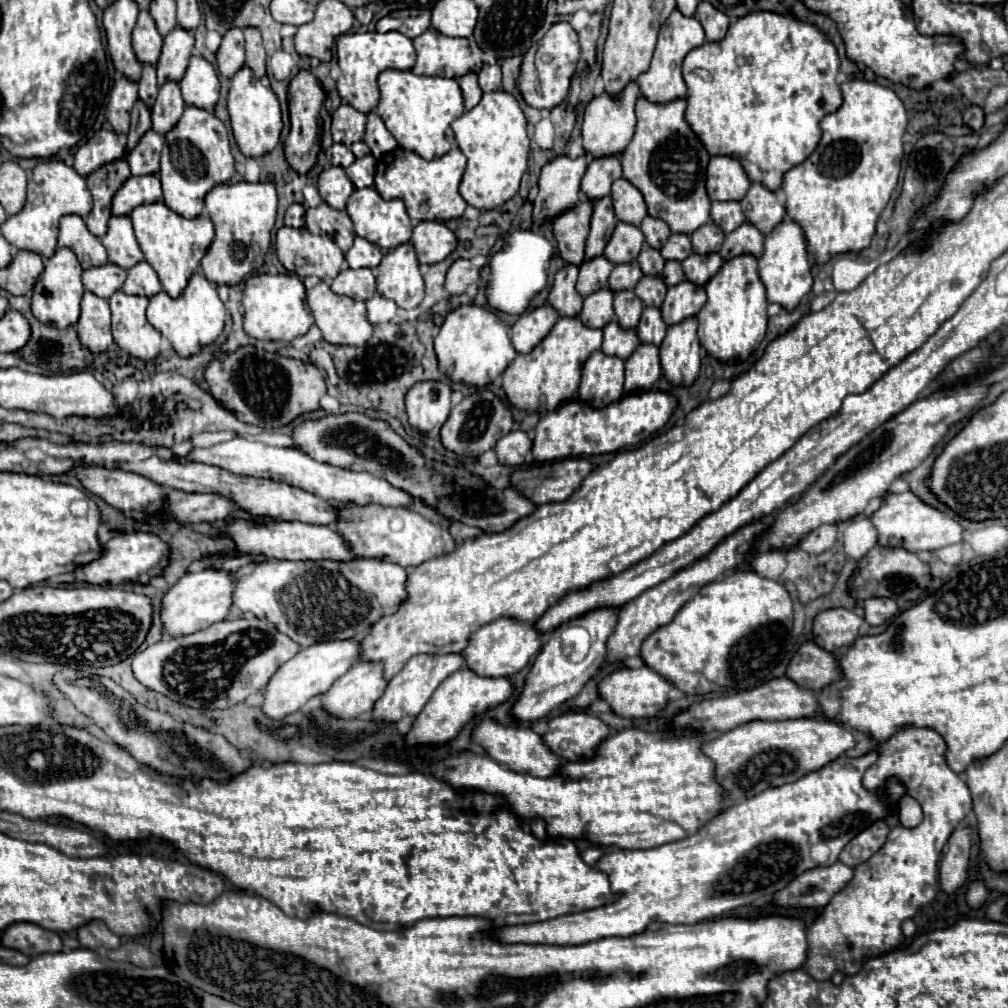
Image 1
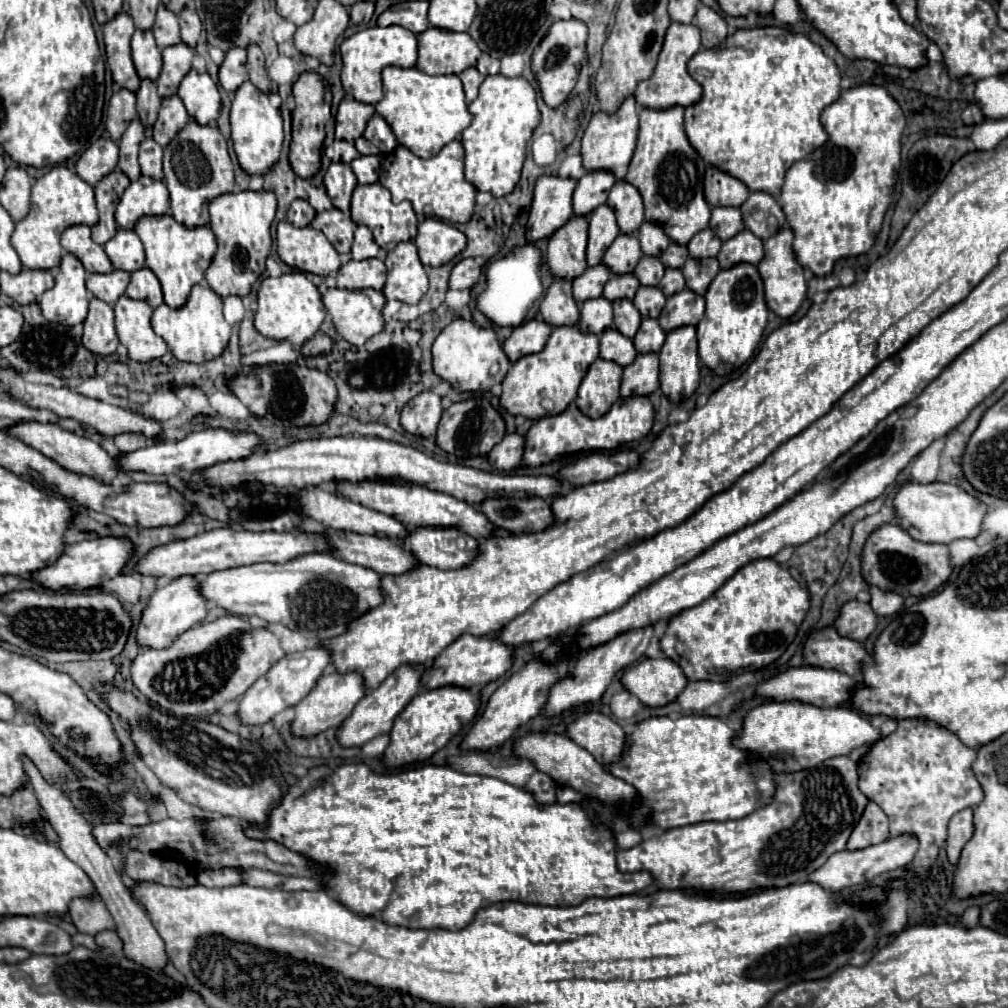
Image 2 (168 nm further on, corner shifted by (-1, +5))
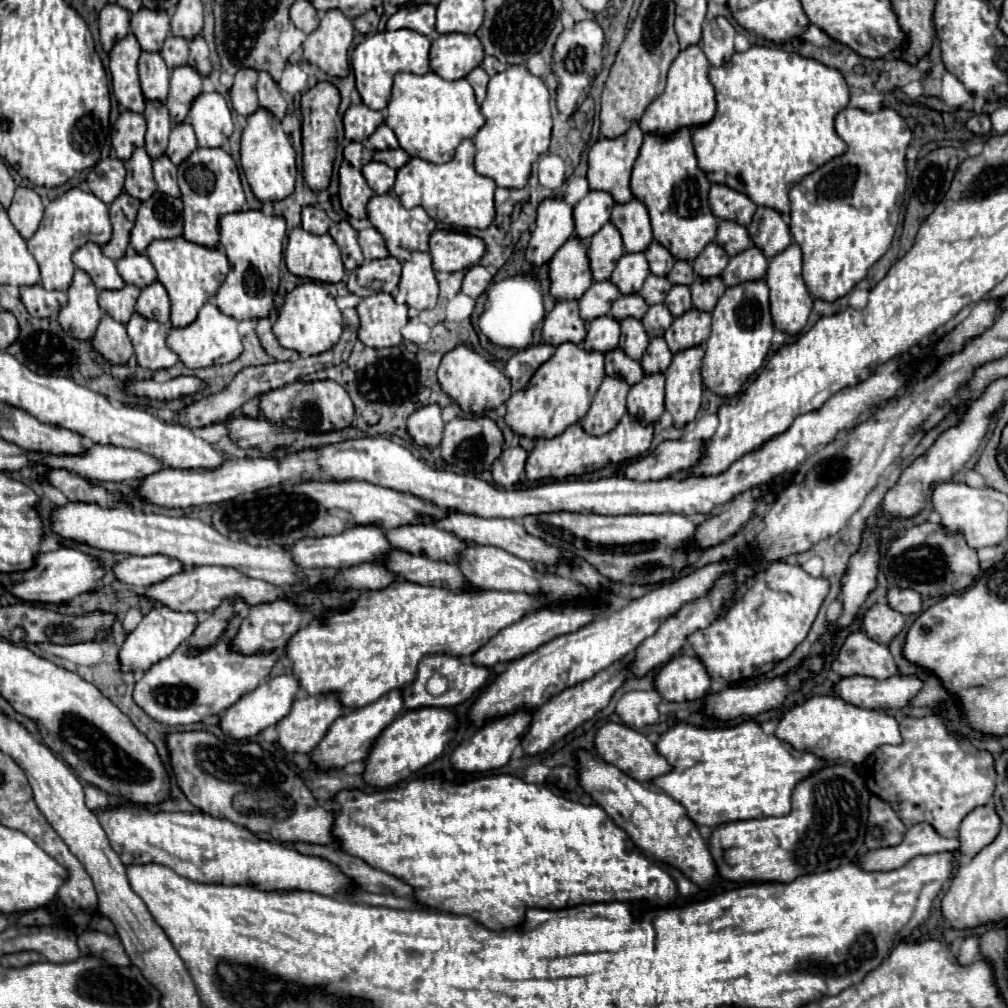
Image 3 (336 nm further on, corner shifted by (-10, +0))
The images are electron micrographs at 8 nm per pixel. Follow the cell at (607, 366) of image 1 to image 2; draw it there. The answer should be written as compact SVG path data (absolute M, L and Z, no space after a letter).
M597 359L581 381L579 395L575 401L579 411L583 411L583 415L591 419L603 417L619 399L621 375L623 369L617 363Z

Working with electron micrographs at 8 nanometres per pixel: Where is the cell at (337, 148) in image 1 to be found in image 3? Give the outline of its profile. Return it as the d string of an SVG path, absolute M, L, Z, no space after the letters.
M358 142L347 144L343 150L343 156L346 162L350 162L356 168L362 168L372 160L372 152L364 144L358 144Z

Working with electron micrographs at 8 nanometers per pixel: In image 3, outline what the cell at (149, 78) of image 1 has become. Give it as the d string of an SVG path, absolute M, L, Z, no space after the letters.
M148 100L146 110L144 110L144 118L148 122L144 148L150 154L150 158L156 158L156 156L164 154L166 144L168 144L170 126L172 126L166 104L160 100Z

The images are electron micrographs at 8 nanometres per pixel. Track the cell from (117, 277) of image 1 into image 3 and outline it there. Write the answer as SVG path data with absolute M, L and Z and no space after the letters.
M126 284L120 290L102 290L98 304L104 312L108 312L110 316L116 316L116 320L126 324L128 316L132 316L134 312L134 304L138 296L140 296L140 288Z

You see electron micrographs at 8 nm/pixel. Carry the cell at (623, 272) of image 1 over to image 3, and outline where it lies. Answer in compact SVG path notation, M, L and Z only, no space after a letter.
M622 294L612 304L612 316L616 316L616 320L622 320L624 316L642 318L646 310L648 310L648 304L640 294L626 294L626 296Z

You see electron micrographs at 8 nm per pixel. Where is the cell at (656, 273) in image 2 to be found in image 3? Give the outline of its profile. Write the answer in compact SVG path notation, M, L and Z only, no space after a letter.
M650 274L640 290L640 296L644 296L644 300L648 300L648 304L660 304L660 302L664 302L668 288L672 288L672 282L666 276Z

